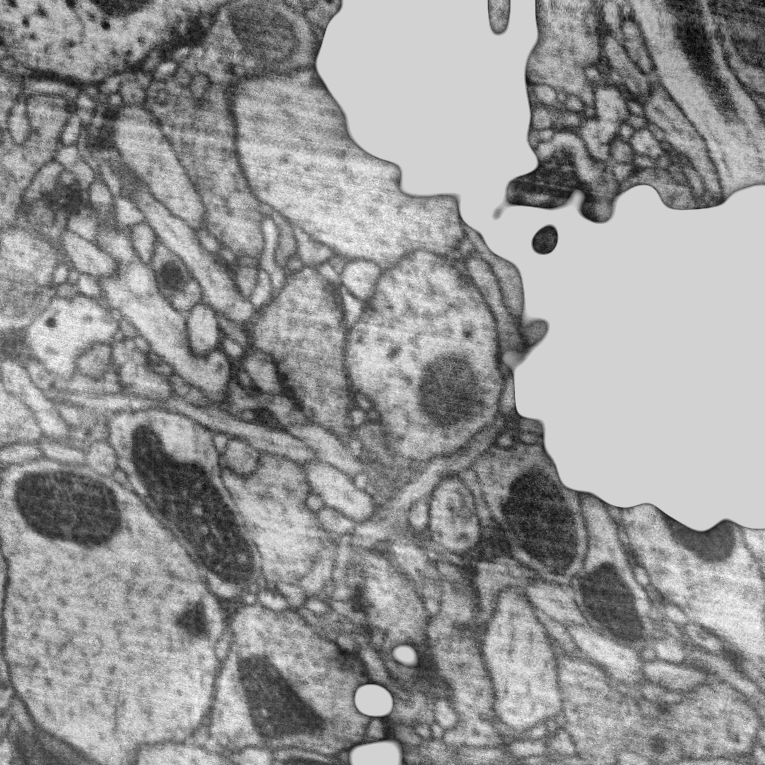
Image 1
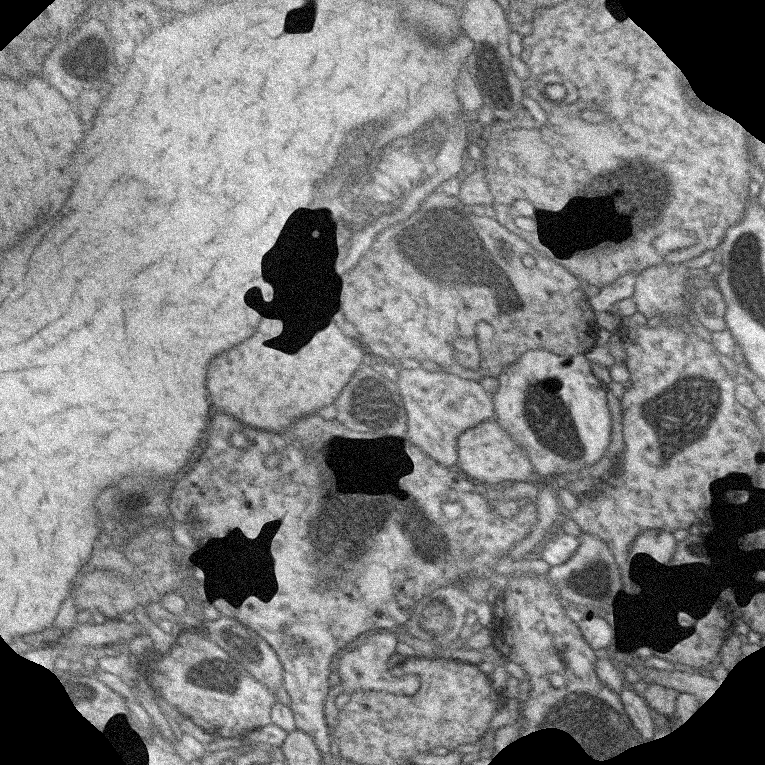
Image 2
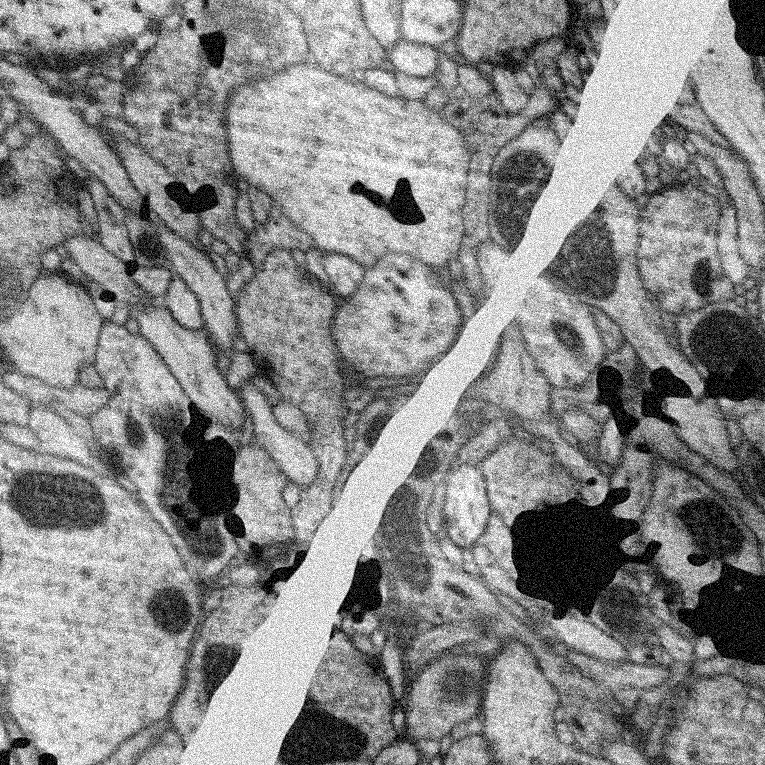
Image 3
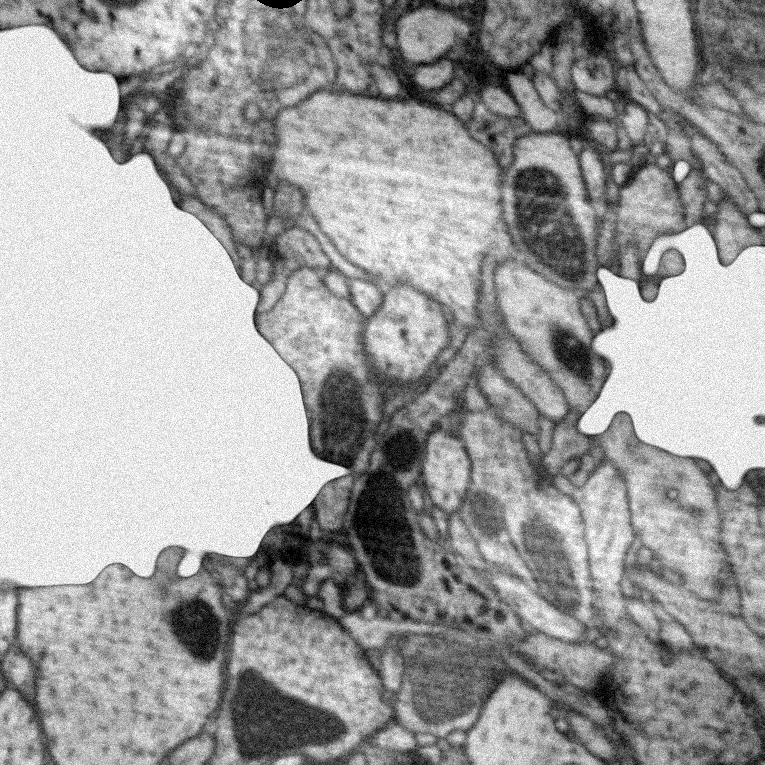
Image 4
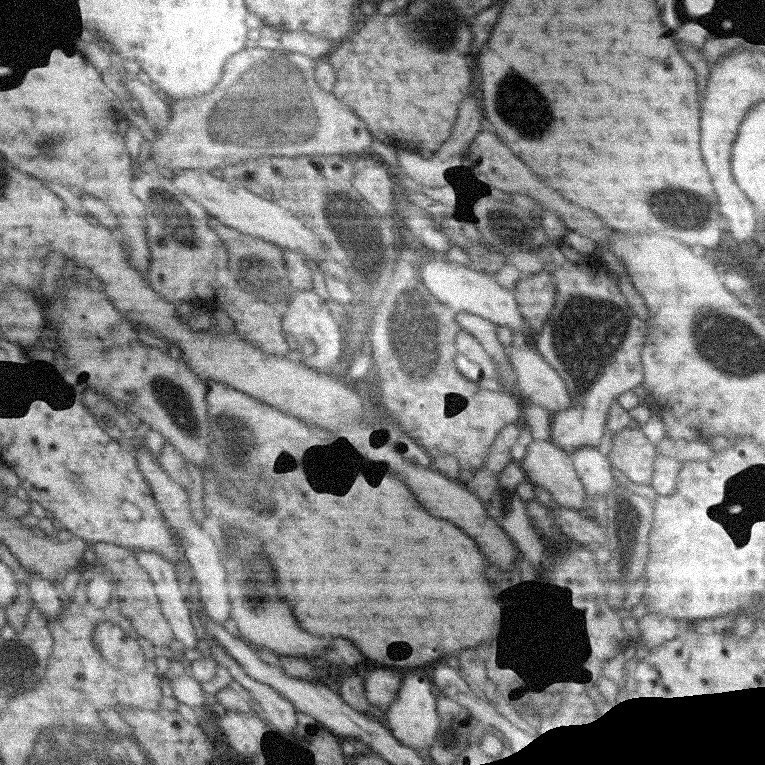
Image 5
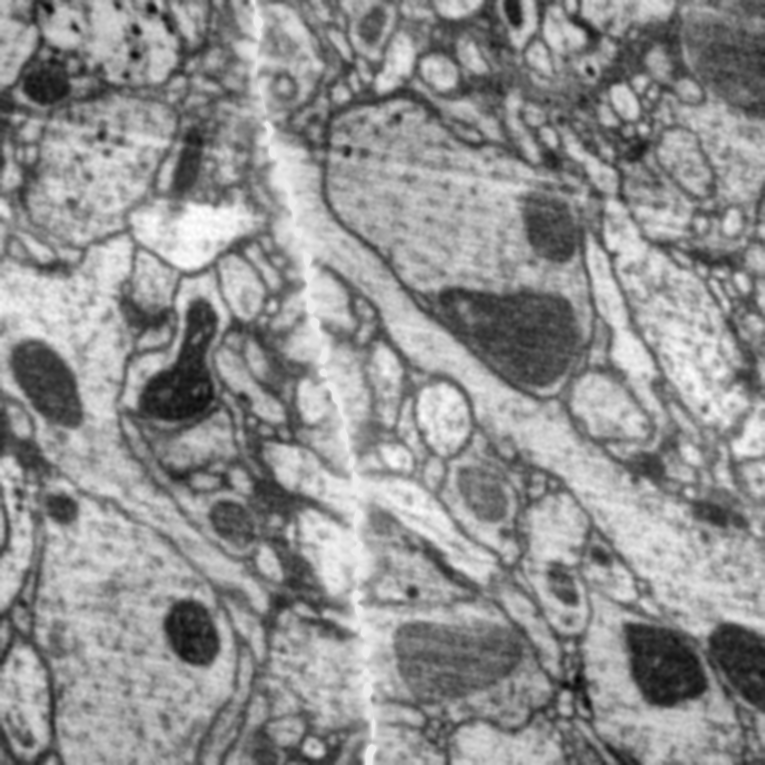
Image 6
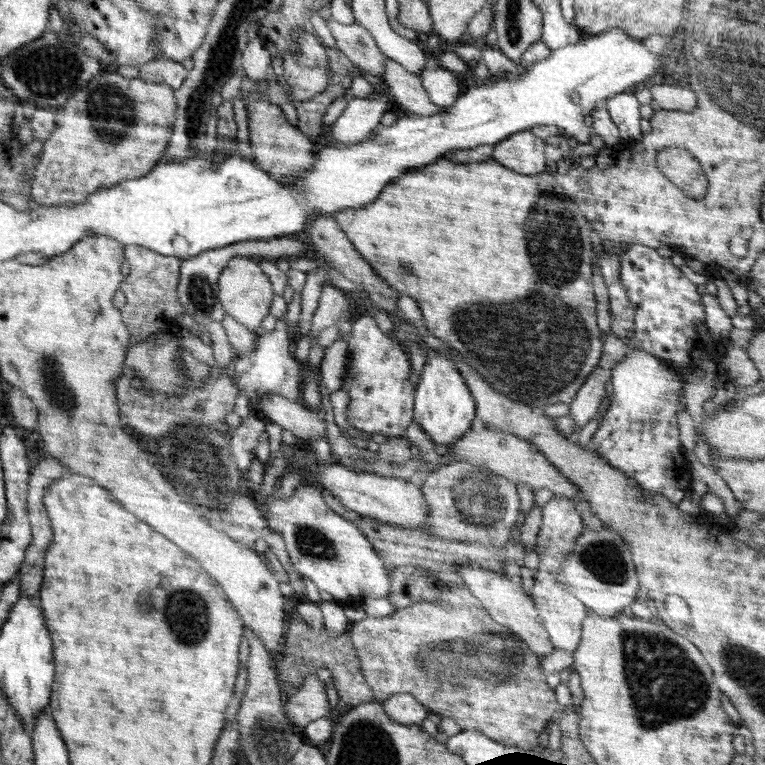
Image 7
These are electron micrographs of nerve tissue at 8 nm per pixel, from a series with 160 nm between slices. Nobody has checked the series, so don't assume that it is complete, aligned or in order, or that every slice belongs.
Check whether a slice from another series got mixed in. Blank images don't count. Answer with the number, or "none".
2

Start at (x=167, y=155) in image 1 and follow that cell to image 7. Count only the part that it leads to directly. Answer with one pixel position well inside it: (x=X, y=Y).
(x=246, y=294)

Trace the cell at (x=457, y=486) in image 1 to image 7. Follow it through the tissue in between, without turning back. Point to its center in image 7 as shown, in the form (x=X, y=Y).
(x=444, y=408)

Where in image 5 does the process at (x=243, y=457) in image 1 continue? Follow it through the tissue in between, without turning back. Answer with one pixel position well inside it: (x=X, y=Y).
(x=533, y=293)

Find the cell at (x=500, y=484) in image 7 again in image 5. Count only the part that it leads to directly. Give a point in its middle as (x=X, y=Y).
(x=260, y=268)

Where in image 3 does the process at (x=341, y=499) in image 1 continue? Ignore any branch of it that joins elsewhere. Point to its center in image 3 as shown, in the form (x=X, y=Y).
(x=294, y=457)

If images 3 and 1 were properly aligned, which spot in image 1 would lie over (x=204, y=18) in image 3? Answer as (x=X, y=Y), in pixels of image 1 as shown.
(x=234, y=36)

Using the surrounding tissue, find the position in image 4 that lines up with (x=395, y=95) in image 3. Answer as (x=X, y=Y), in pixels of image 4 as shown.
(x=413, y=106)

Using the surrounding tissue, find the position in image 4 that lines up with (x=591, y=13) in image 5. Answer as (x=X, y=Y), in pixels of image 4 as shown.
(x=112, y=709)

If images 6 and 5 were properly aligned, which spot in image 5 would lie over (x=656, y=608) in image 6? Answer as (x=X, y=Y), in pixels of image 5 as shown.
(x=71, y=201)

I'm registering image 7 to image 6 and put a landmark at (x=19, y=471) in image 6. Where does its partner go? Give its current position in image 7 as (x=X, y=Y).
(x=18, y=463)

